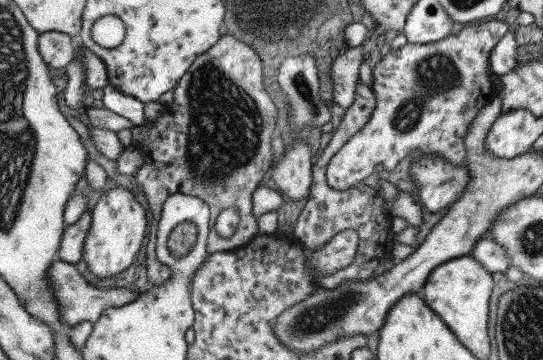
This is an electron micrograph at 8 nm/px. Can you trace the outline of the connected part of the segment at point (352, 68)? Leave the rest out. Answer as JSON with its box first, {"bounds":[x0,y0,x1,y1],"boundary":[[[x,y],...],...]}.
{"bounds":[332,46,362,110],"boundary":[[[359,46],[339,52],[332,63],[332,102],[343,110],[353,101],[354,90],[358,83],[358,68],[362,62],[362,51]]]}

